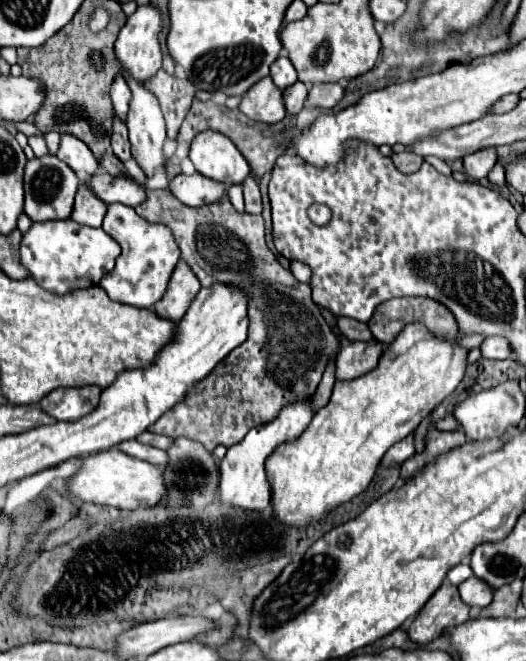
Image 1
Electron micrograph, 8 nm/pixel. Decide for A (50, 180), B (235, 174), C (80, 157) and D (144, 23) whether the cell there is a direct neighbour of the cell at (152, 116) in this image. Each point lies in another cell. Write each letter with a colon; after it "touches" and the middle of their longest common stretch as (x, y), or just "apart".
A: apart
B: apart
C: apart
D: touches (133, 80)

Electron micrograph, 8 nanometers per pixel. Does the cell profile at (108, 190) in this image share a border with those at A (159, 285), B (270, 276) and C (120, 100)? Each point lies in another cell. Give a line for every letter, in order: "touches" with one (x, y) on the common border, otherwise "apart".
A: touches (122, 204)
B: touches (143, 189)
C: apart

